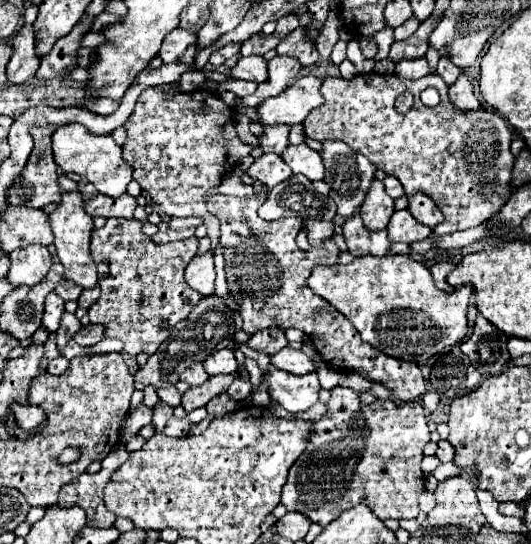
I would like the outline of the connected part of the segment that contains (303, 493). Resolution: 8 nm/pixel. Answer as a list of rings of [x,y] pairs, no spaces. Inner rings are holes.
[[[333,387],[331,389],[331,397],[327,401],[327,413],[325,417],[321,417],[319,421],[315,421],[315,425],[311,425],[311,439],[305,447],[305,451],[299,455],[299,461],[295,461],[289,469],[289,477],[287,483],[283,487],[283,495],[281,495],[281,503],[289,509],[289,511],[299,511],[303,515],[307,515],[313,523],[319,523],[321,527],[329,525],[331,521],[335,521],[343,511],[363,503],[367,505],[379,519],[415,519],[419,513],[419,503],[417,497],[425,491],[425,475],[421,471],[421,459],[423,459],[423,447],[429,443],[429,427],[427,427],[427,415],[425,409],[415,403],[407,403],[407,405],[395,405],[391,399],[375,399],[373,403],[363,403],[357,395],[357,391],[353,389],[345,389],[345,387]]]

